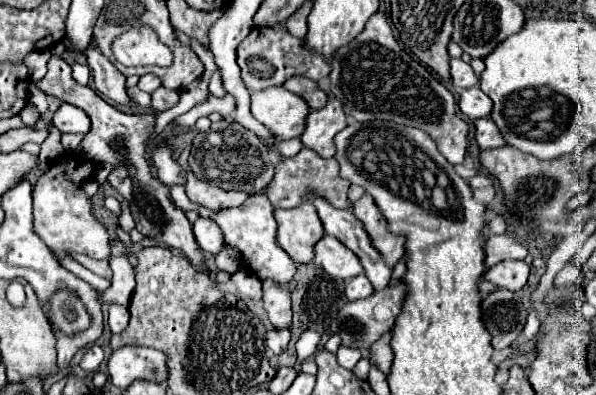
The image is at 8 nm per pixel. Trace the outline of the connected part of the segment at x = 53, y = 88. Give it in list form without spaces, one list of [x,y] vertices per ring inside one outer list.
[[[57,54],[51,56],[47,68],[49,70],[47,70],[45,78],[41,82],[37,82],[37,86],[49,96],[57,96],[61,102],[67,102],[67,104],[81,108],[91,118],[91,128],[85,134],[85,138],[81,140],[81,144],[77,146],[77,154],[83,156],[85,160],[107,160],[107,162],[113,162],[117,166],[109,176],[109,184],[115,190],[119,190],[119,194],[123,198],[127,198],[127,202],[131,206],[131,214],[133,214],[135,224],[137,224],[137,230],[143,236],[153,238],[155,242],[161,242],[161,244],[167,244],[171,248],[181,250],[183,256],[189,262],[193,262],[193,266],[197,270],[209,272],[209,268],[205,266],[205,256],[203,256],[203,252],[193,236],[191,222],[187,220],[183,210],[173,204],[169,190],[159,180],[155,180],[151,174],[151,166],[147,162],[147,150],[149,150],[147,136],[155,128],[153,114],[149,114],[149,112],[125,114],[125,112],[113,108],[89,86],[77,84],[71,76],[71,66]]]

